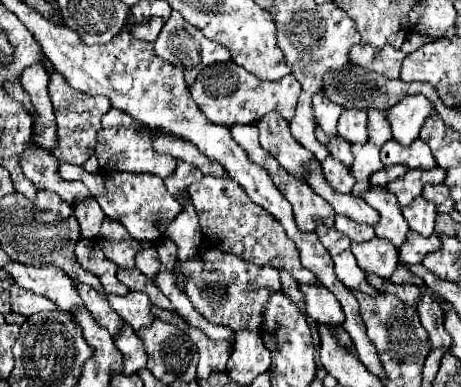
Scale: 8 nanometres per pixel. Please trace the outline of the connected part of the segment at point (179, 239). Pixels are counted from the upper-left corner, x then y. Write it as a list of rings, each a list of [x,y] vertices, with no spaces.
[[[183,193],[183,209],[177,215],[177,219],[173,219],[173,223],[167,225],[165,229],[165,239],[173,241],[177,245],[177,255],[183,259],[189,259],[197,253],[197,247],[201,245],[201,229],[199,229],[199,221],[197,221],[197,213],[189,201],[189,195]]]

